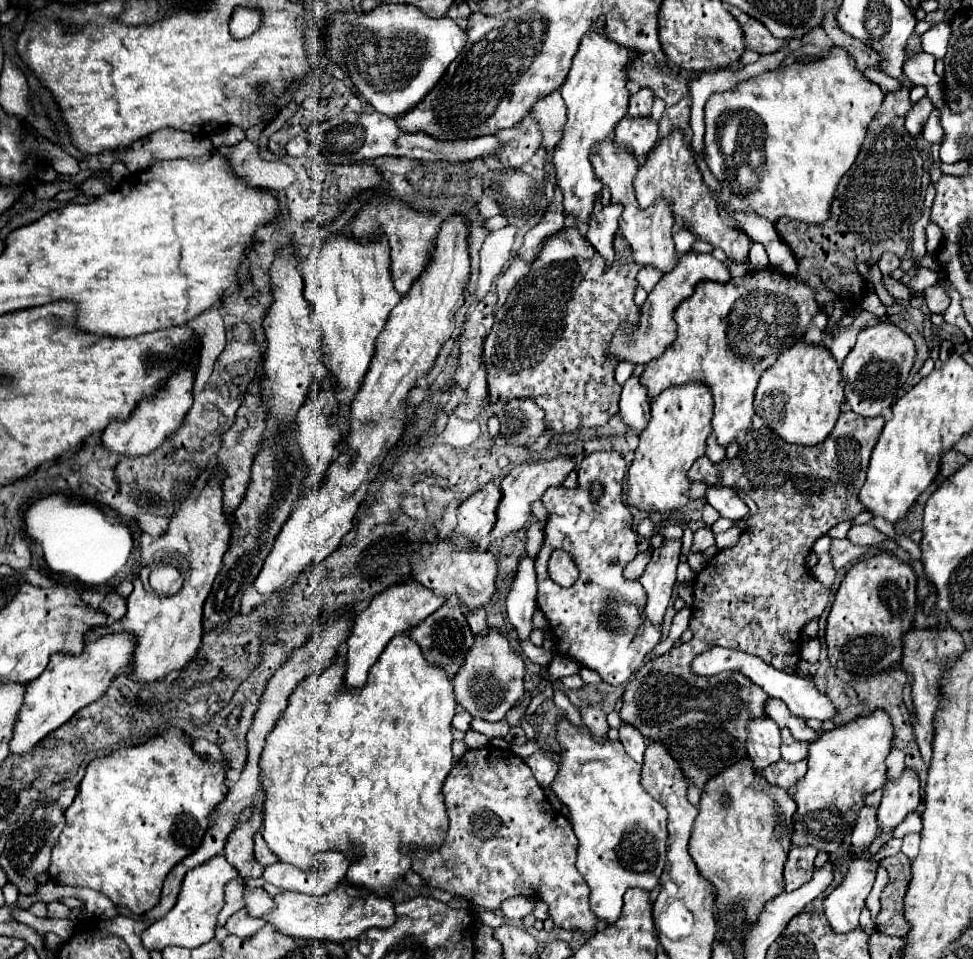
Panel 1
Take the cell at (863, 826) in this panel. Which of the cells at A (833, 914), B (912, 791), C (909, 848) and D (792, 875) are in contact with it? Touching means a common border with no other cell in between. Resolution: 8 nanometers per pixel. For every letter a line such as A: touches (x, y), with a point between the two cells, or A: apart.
A: touches (859, 857)
B: touches (877, 820)
C: apart
D: apart

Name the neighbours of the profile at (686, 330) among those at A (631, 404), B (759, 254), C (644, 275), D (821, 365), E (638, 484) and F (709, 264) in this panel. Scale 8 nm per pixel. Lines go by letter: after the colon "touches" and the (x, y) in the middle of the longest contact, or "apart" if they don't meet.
A: touches (644, 388)
B: touches (759, 270)
C: apart
D: touches (767, 370)
E: touches (697, 383)
F: touches (677, 306)

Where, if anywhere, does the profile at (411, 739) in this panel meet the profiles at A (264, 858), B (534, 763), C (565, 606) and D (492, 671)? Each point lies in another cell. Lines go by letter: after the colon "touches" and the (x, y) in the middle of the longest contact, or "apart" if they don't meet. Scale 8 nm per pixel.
A: touches (268, 847)
B: apart
C: apart
D: touches (454, 693)

